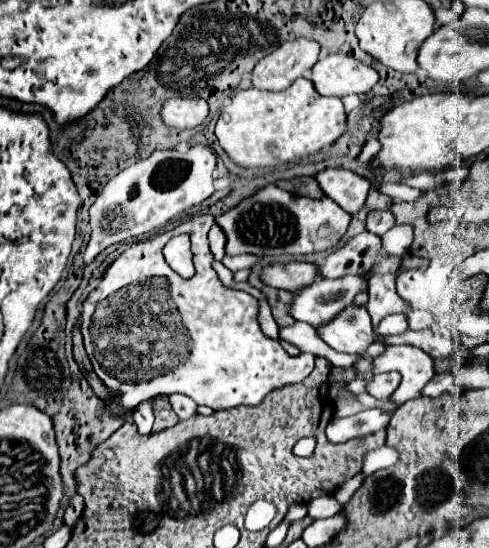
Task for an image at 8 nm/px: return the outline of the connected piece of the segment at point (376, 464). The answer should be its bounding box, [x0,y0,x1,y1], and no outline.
[363,446,399,476]

